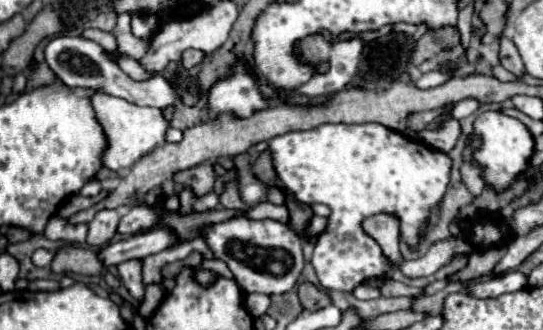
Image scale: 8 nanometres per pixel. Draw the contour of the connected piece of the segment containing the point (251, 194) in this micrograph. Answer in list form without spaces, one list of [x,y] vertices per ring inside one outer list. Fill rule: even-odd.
[[[242,153],[234,157],[236,163],[236,173],[240,179],[240,195],[248,203],[248,207],[258,205],[260,201],[266,201],[266,185],[256,179],[252,173],[252,163],[250,163],[250,153]]]

